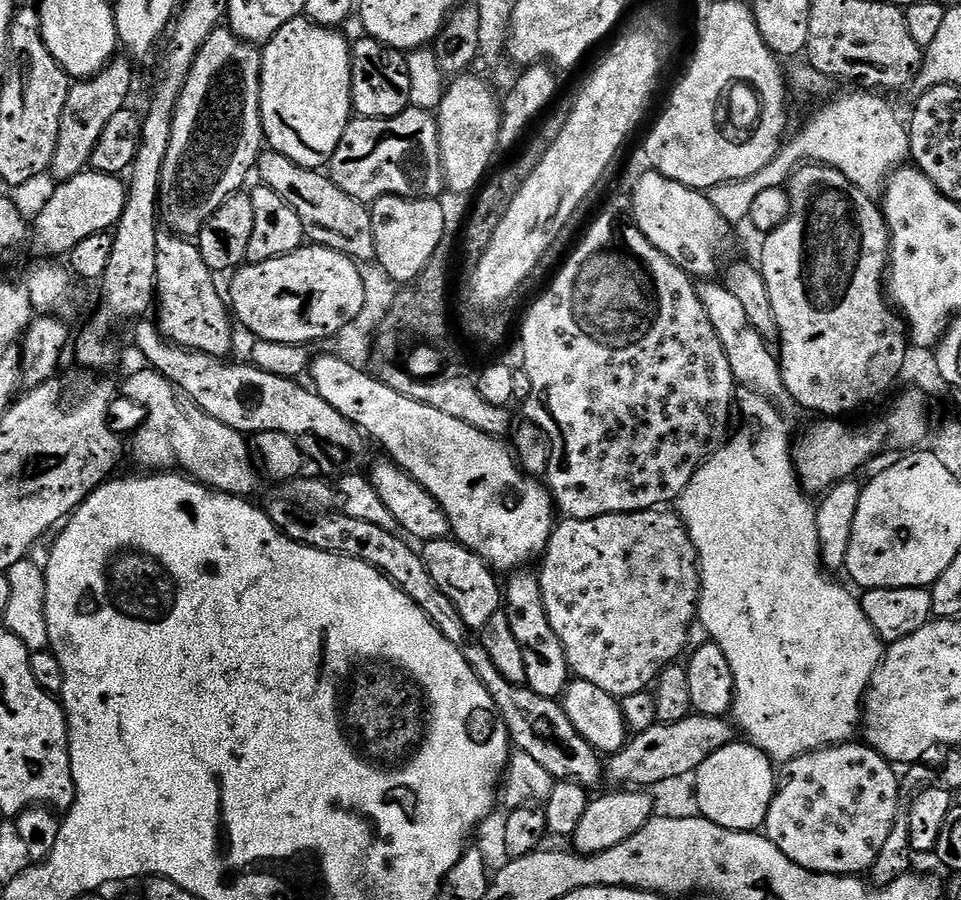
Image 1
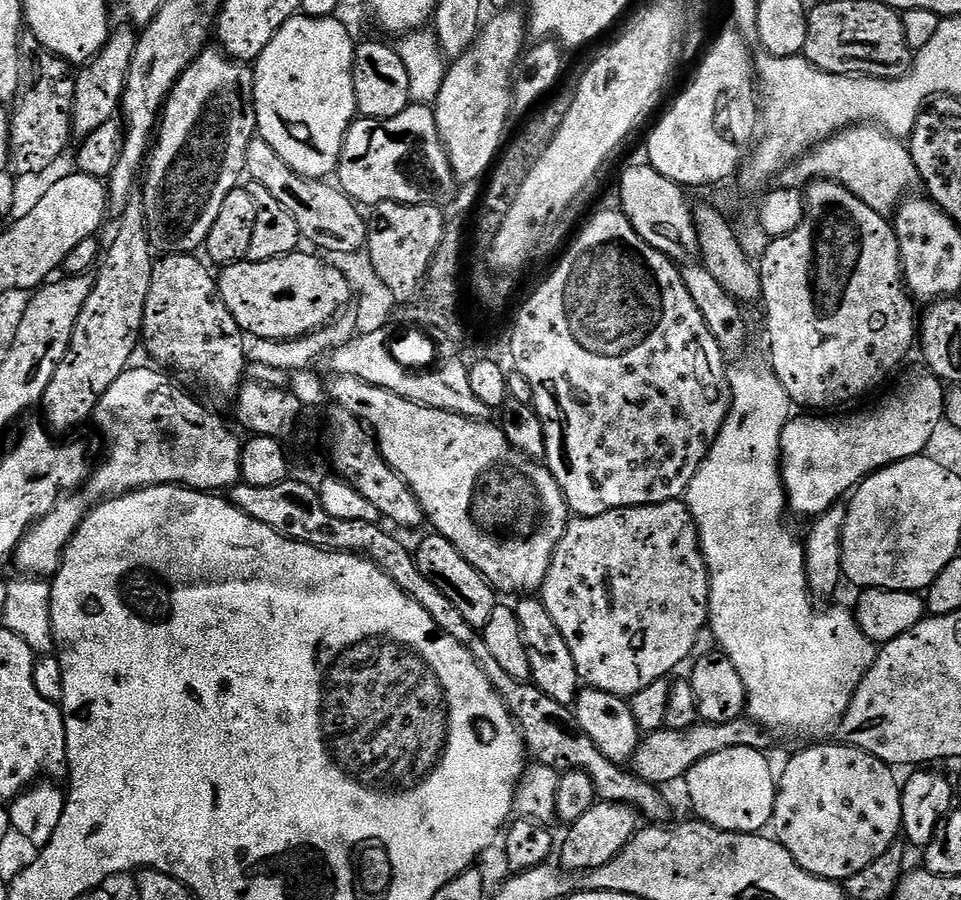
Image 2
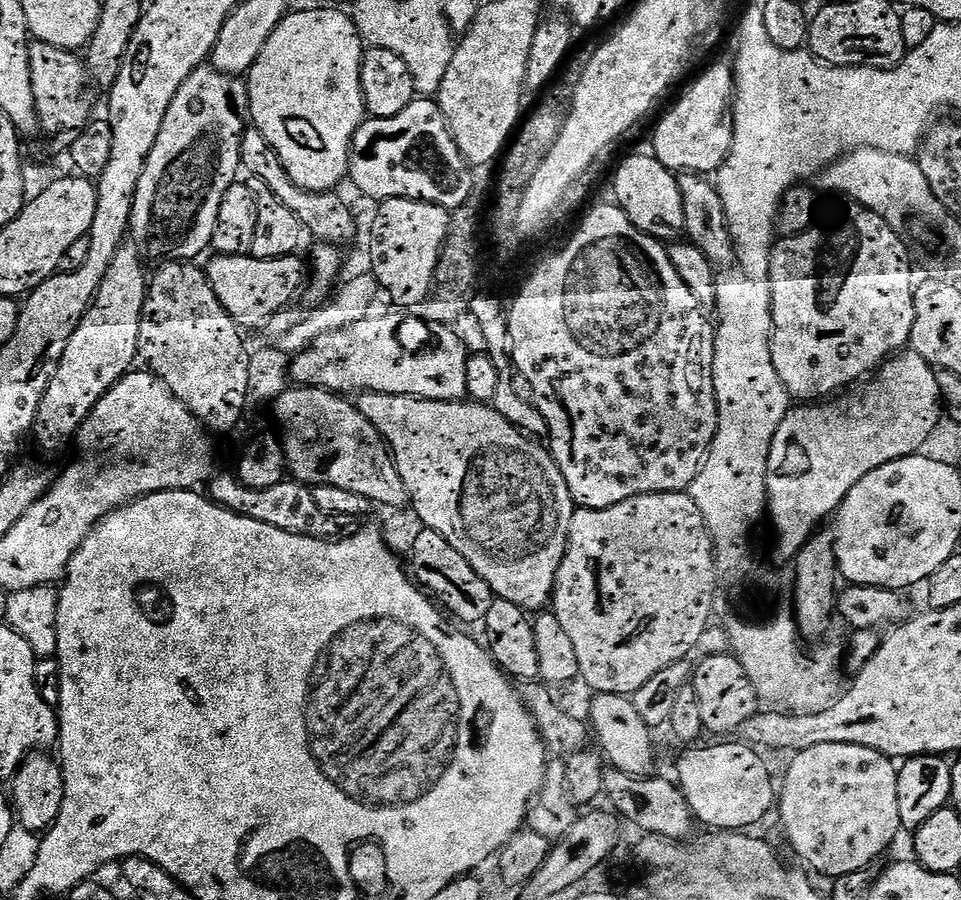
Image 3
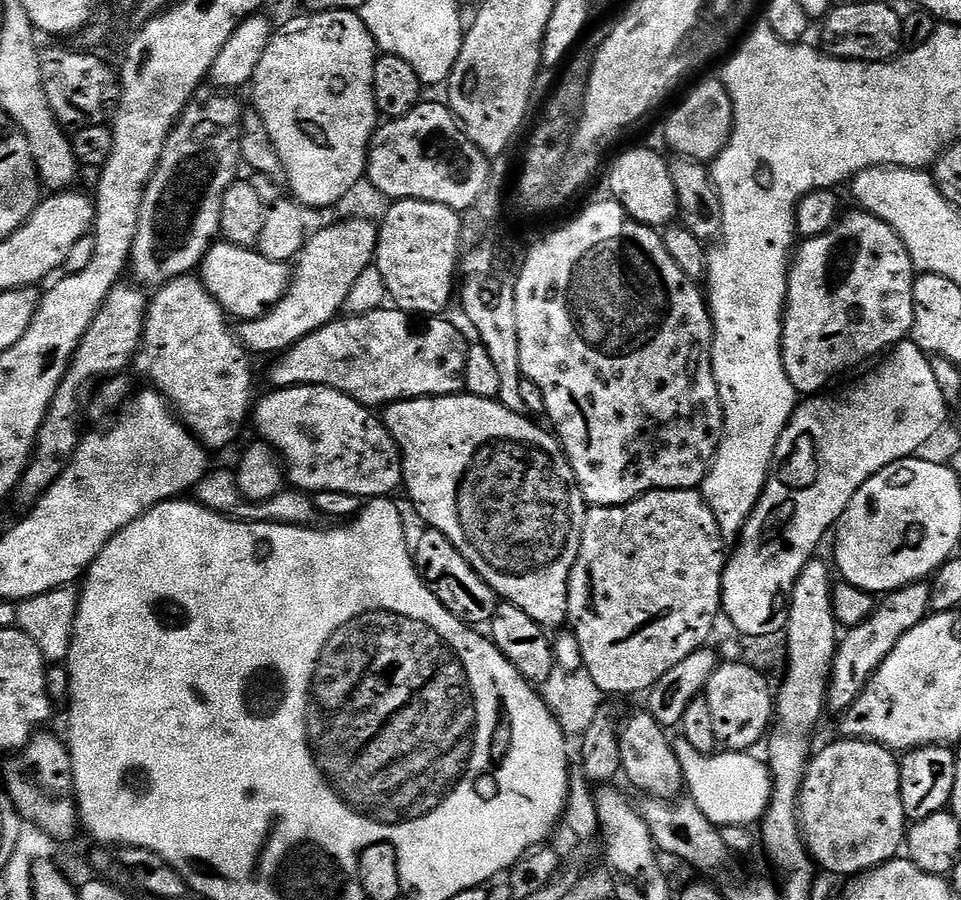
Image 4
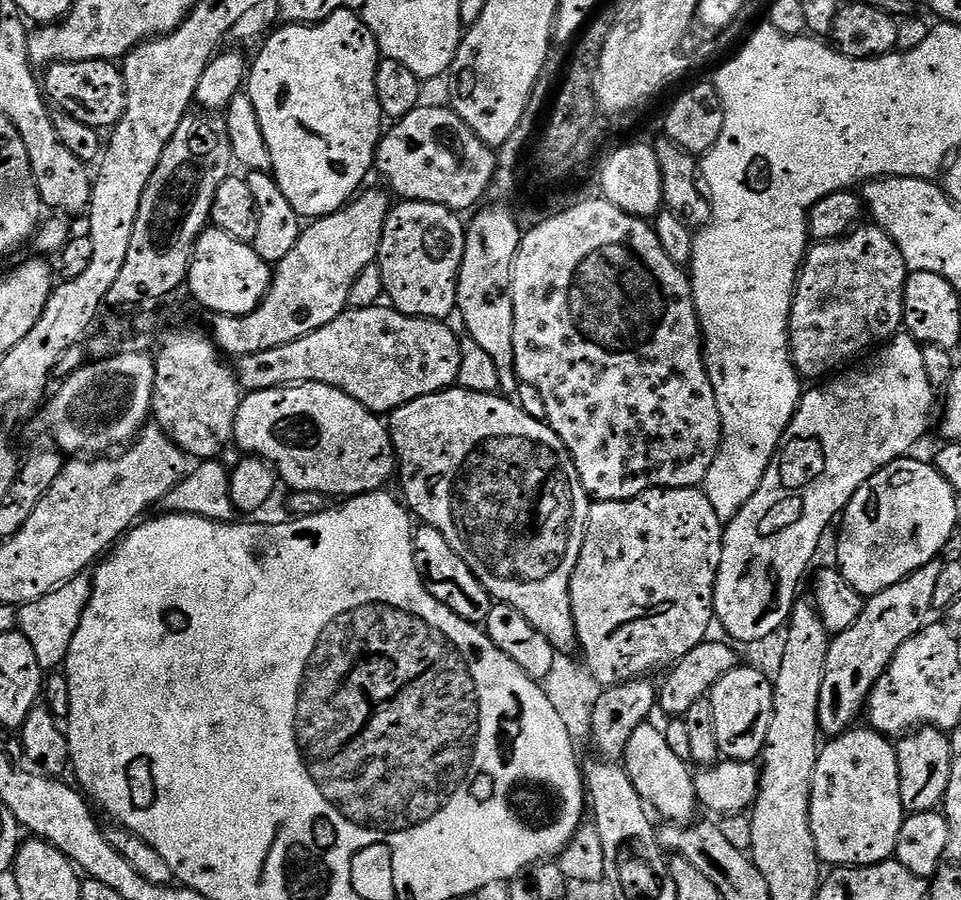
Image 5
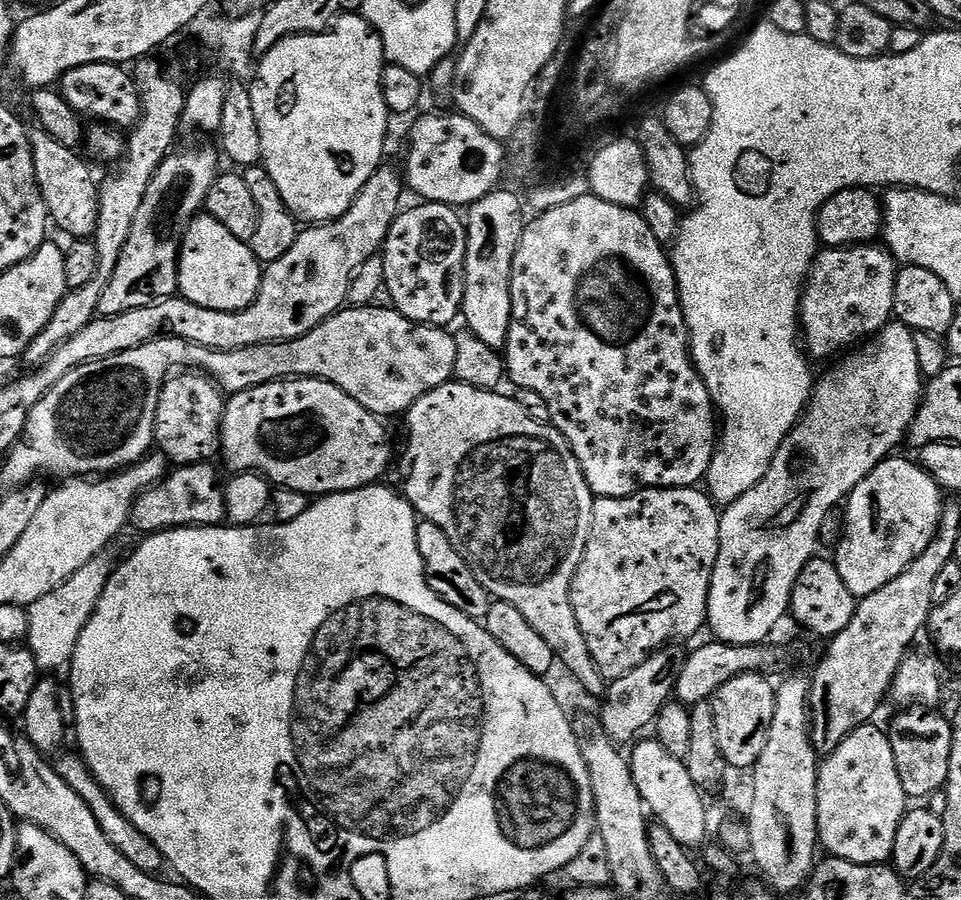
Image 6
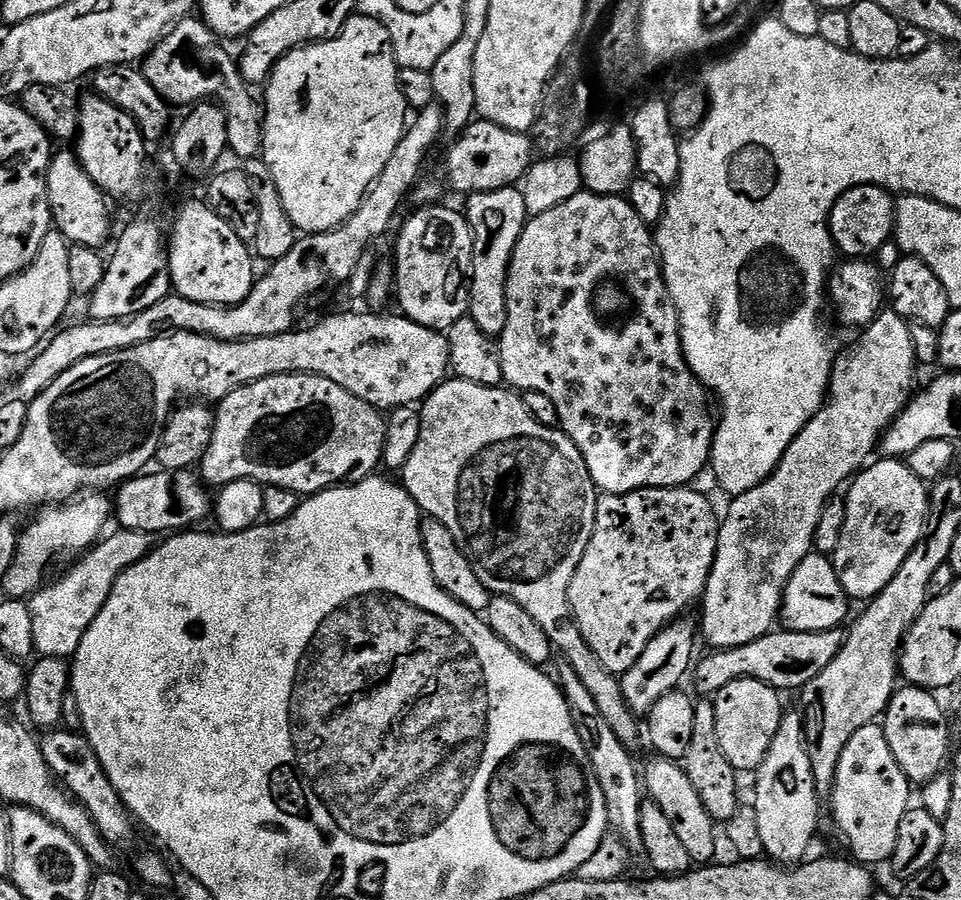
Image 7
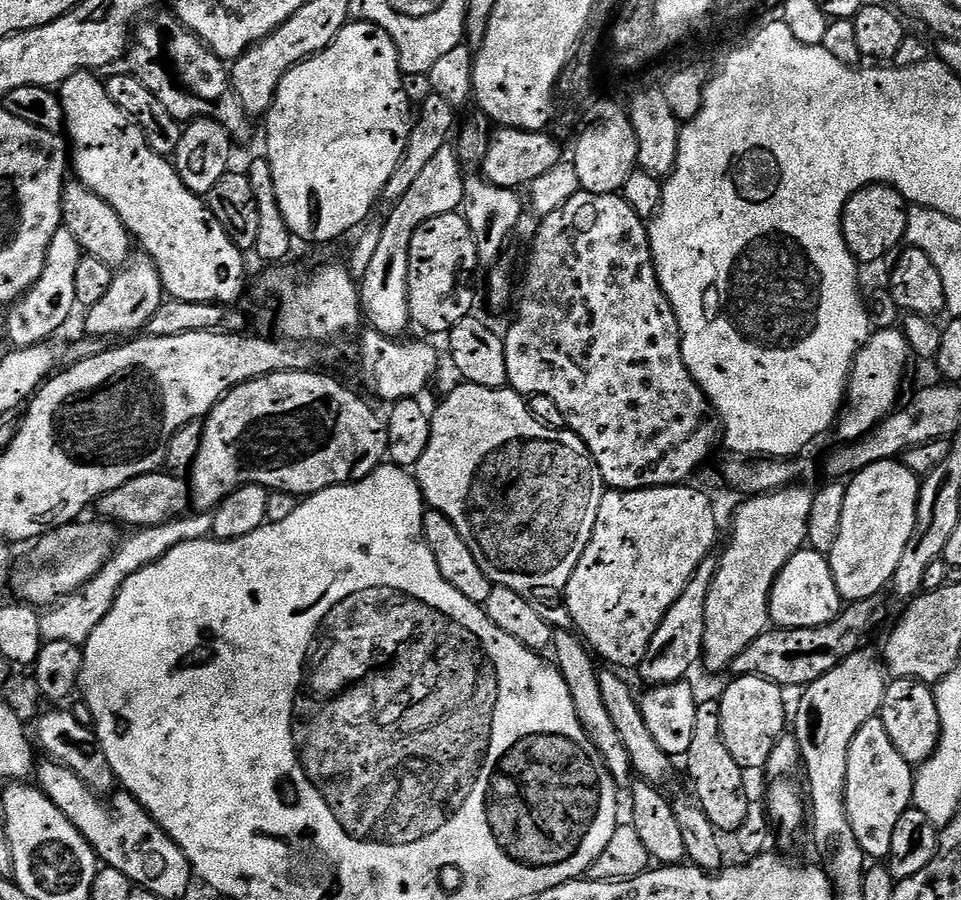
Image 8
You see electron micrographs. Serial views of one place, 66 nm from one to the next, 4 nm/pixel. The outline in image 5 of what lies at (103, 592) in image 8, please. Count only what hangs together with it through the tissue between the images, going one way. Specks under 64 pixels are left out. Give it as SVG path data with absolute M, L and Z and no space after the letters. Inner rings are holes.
M81 574L62 587L54 589L50 594L29 604L19 605L18 631L26 638L26 642L30 642L30 646L34 646L34 655L37 656L41 668L56 670L63 665L68 657L70 642L74 642L78 622L82 622L82 614L90 602L91 593L91 579Z

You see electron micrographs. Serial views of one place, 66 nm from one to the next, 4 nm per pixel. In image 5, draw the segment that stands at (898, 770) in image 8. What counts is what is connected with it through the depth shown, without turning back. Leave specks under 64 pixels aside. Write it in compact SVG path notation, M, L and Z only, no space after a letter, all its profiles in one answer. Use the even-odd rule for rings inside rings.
M853 727L851 730L827 741L821 747L820 755L812 771L810 790L810 834L814 836L816 853L828 866L841 868L865 868L891 860L896 854L898 830L906 811L899 793L898 758L893 741L883 732L871 727Z

